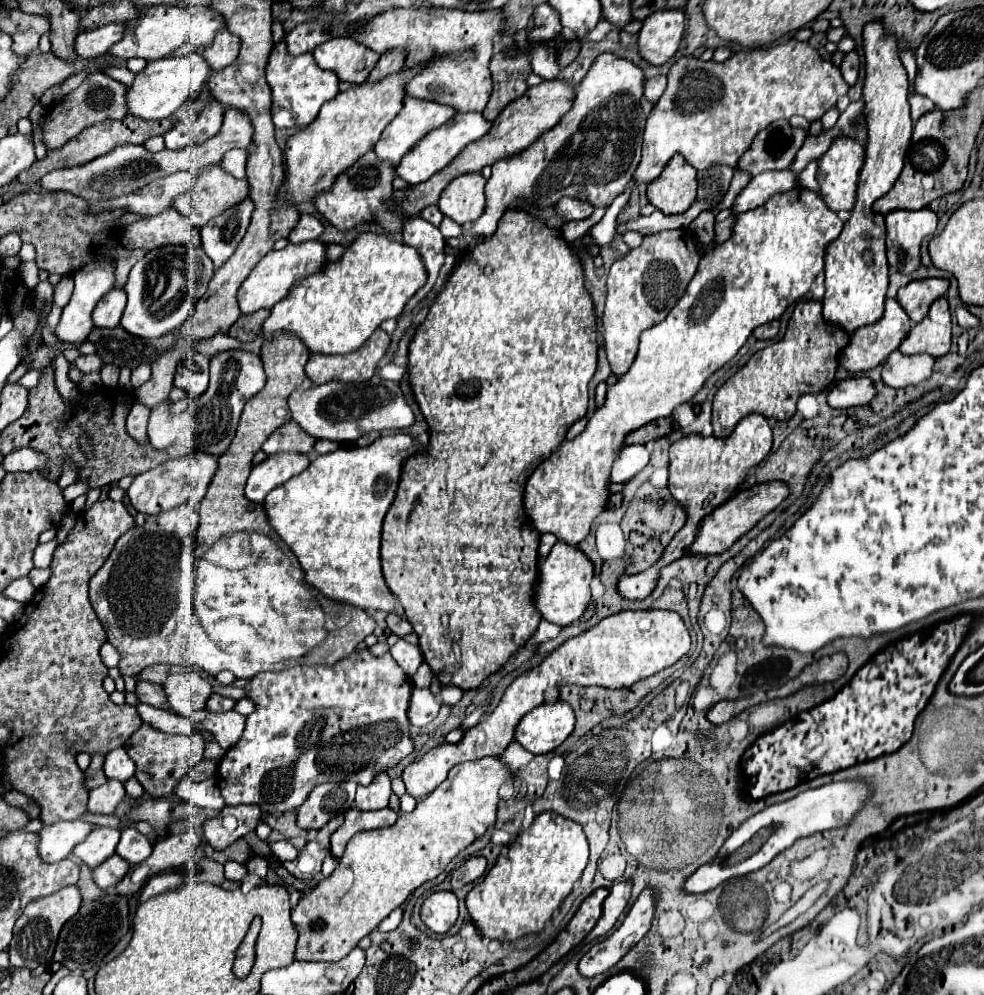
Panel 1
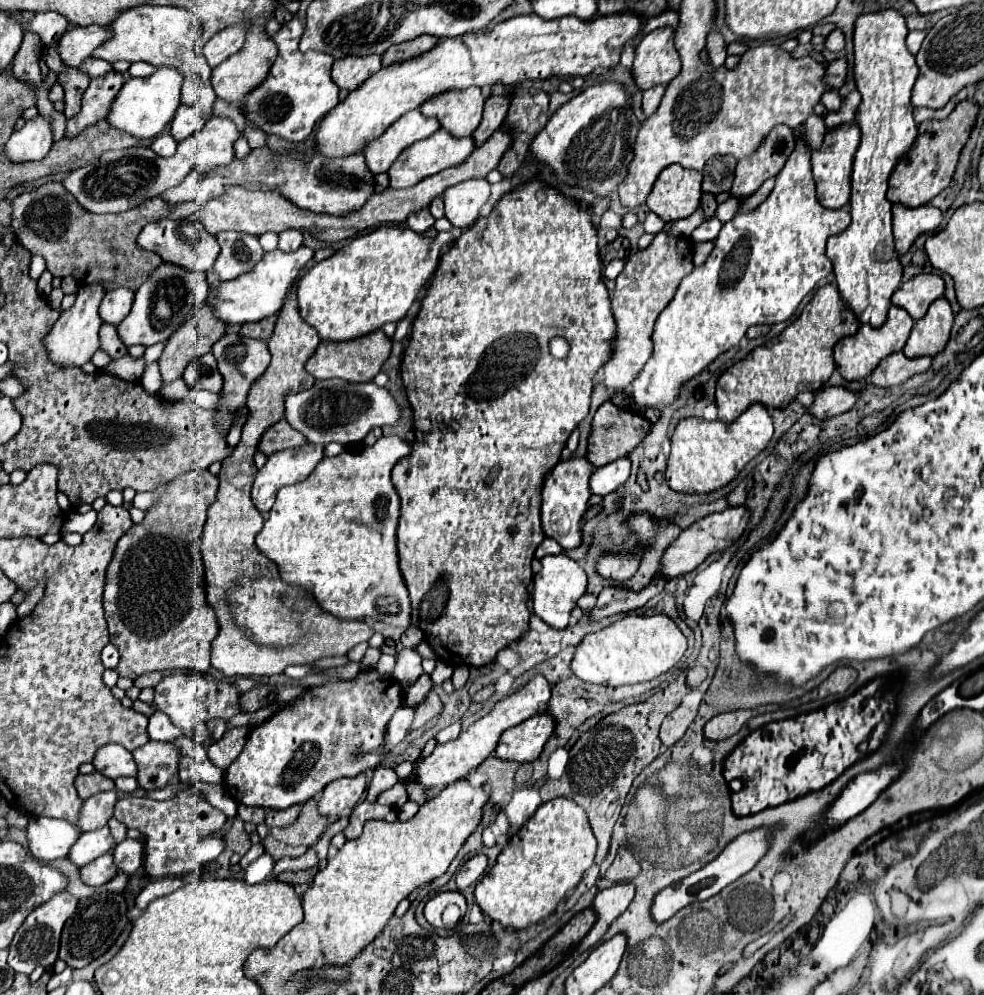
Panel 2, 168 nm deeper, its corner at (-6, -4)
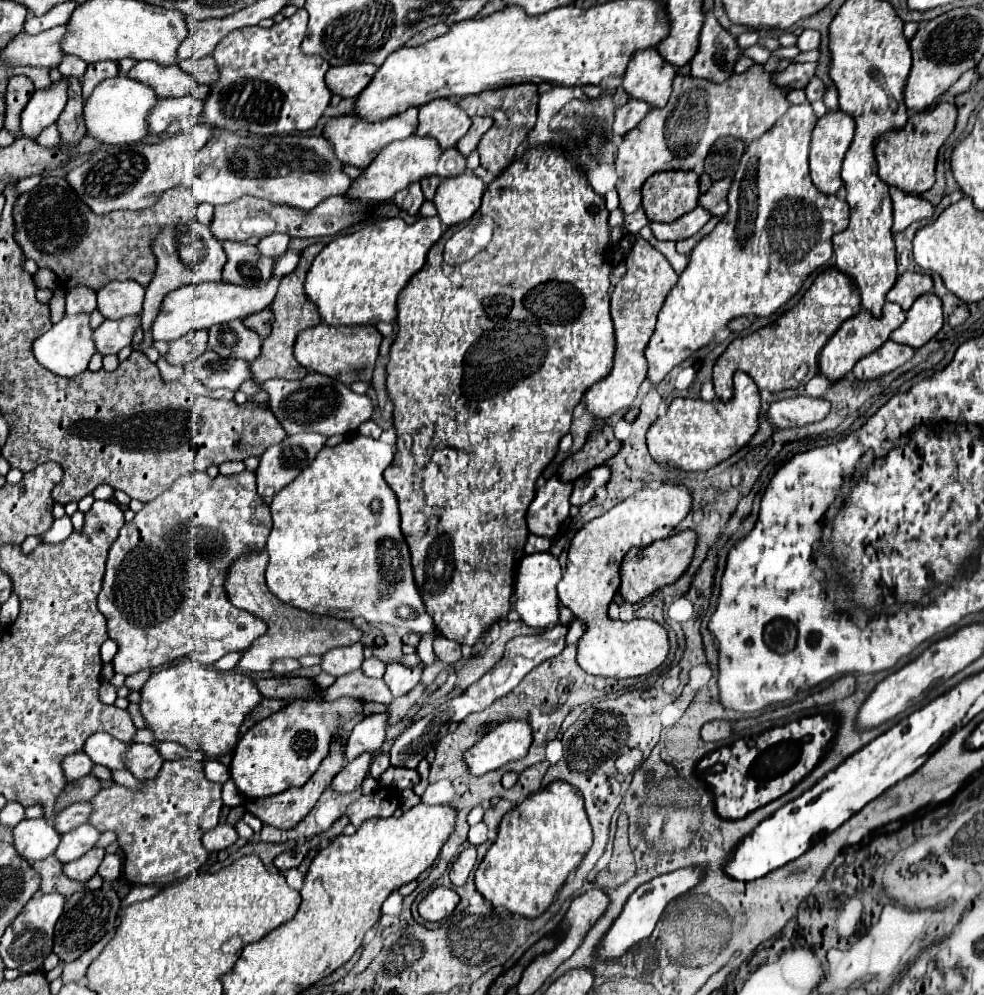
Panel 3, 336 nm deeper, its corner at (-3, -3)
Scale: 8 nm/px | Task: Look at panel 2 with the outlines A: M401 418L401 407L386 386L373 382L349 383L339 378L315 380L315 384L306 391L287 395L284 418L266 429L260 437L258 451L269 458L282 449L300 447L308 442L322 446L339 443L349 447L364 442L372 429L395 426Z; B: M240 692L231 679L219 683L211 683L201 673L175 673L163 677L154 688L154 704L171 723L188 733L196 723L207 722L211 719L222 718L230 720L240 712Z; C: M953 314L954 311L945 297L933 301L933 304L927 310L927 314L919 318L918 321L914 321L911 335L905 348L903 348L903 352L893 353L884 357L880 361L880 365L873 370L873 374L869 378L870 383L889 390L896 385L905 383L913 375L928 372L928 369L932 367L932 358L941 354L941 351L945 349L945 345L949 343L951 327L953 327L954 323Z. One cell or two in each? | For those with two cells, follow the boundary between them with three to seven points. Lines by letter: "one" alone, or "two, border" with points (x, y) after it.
A: two, border (283, 418), (299, 431), (307, 442)
B: one
C: two, border (903, 352), (909, 357), (922, 355), (932, 357)

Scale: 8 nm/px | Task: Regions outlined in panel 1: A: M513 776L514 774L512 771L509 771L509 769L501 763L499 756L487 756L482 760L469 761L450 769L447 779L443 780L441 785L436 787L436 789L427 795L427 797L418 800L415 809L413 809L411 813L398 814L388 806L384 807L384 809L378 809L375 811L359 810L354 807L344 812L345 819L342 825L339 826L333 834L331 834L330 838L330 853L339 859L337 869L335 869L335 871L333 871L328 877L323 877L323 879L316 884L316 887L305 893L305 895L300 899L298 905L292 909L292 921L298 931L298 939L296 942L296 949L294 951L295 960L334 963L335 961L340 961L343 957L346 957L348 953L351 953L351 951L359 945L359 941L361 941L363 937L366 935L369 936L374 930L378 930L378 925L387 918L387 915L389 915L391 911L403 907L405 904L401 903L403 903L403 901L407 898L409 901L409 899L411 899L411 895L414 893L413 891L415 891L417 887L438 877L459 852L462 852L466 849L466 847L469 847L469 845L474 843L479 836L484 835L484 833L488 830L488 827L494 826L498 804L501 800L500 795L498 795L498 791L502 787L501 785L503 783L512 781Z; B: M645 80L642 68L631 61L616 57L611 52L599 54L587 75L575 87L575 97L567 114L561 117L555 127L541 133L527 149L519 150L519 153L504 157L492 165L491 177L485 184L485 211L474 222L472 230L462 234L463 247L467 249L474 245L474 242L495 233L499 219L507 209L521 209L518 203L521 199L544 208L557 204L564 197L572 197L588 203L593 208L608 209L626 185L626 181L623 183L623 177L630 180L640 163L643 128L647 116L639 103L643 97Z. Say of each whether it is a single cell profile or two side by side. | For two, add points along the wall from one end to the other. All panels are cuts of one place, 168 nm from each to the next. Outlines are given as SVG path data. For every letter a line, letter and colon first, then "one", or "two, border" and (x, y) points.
A: two, border (398, 814), (392, 825), (357, 832), (343, 847), (340, 858)
B: one

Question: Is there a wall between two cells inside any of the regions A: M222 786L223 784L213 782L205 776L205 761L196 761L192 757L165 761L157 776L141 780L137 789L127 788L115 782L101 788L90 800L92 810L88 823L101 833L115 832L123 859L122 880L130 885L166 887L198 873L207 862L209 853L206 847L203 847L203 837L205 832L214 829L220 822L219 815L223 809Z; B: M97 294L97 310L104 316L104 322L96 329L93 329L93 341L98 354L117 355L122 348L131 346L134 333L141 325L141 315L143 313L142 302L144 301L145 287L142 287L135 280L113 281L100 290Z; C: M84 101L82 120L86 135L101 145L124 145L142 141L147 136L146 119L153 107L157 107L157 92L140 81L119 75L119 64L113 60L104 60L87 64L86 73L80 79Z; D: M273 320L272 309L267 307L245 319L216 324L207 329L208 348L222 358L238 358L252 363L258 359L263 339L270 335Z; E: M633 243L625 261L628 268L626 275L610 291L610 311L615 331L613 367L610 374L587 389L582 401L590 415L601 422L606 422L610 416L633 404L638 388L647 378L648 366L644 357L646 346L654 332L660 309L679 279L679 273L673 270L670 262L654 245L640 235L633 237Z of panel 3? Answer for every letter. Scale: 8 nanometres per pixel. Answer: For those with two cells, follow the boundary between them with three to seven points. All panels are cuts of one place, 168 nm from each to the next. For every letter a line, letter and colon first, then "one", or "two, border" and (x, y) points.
A: one
B: two, border (140, 317), (125, 315), (118, 319), (105, 319)
C: two, border (118, 75), (103, 79), (85, 99)
D: two, border (243, 319), (242, 322), (262, 339)
E: one

